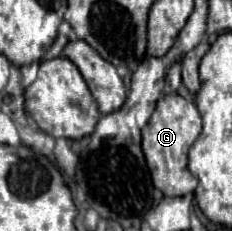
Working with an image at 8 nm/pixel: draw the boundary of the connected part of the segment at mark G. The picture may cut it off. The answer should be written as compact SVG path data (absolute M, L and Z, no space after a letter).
M165 95L157 101L157 107L143 129L143 153L153 179L153 185L167 197L189 195L197 187L197 179L187 169L187 151L201 135L201 115L193 101L181 95Z

